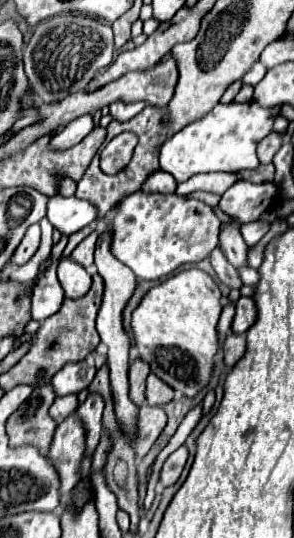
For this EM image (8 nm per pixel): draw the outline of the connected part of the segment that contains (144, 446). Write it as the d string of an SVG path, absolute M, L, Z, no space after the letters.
M143 403L139 407L139 441L135 441L137 457L145 457L151 445L157 441L167 425L167 415L161 407L151 407Z

